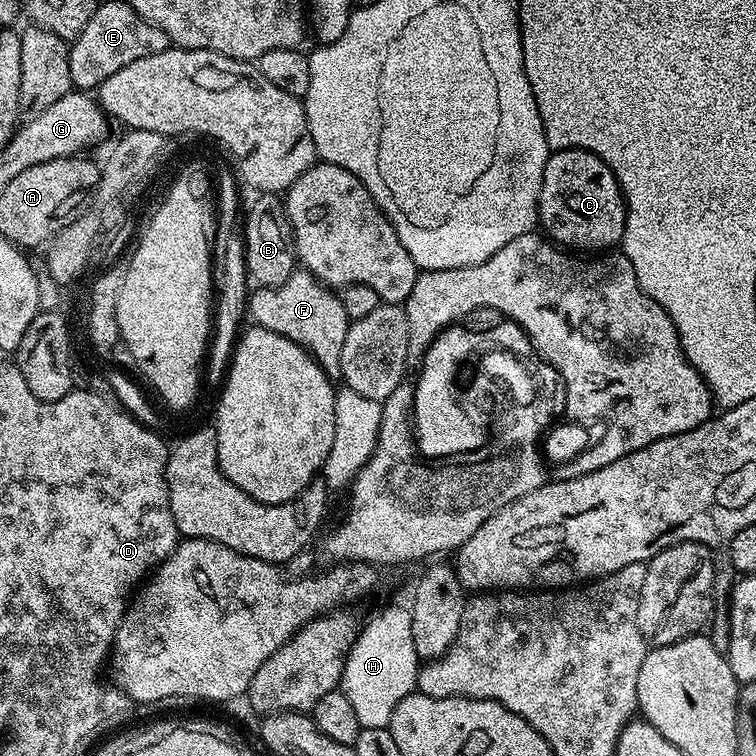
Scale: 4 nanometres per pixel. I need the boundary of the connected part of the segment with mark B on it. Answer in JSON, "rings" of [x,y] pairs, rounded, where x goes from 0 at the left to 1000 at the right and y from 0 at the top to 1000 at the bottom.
{"rings":[[[344,257],[328,275],[320,291],[324,352],[335,377],[347,381],[366,381],[384,368],[393,353],[392,321],[376,266],[365,257]]]}

